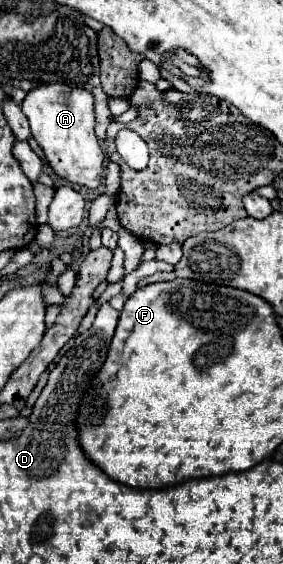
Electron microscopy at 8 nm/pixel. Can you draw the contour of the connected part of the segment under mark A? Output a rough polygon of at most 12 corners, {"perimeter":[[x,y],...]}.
{"perimeter":[[32,89],[22,111],[52,171],[98,189],[90,93]]}

